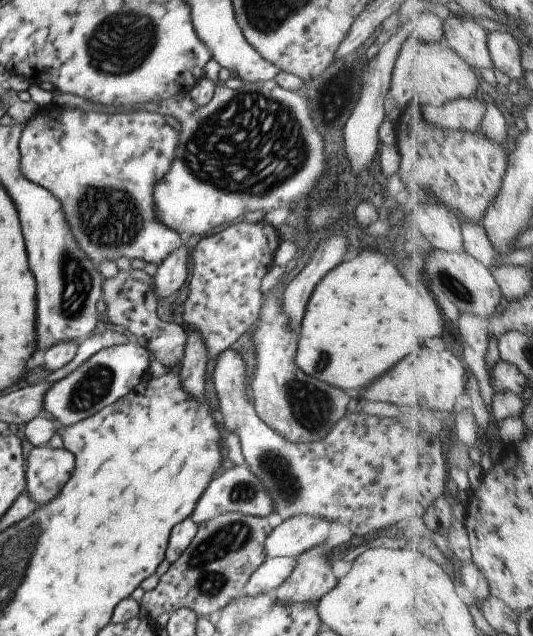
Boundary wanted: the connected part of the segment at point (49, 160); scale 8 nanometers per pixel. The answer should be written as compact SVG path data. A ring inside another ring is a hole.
M52 101L46 106L39 107L35 116L25 122L22 127L21 138L19 138L19 150L21 152L21 172L23 172L23 176L25 176L27 180L31 180L31 182L42 186L45 190L49 190L49 192L61 202L63 212L65 212L65 220L67 220L69 228L71 228L75 242L79 244L80 250L83 250L97 267L103 260L113 260L113 262L116 262L116 260L123 258L123 256L130 261L134 258L139 258L145 260L146 263L159 266L163 264L163 260L165 260L171 252L175 252L177 248L181 248L184 236L177 234L175 230L171 230L171 228L167 228L167 226L163 226L163 224L155 218L153 186L167 174L169 166L173 164L177 146L179 146L179 134L165 121L164 115L141 110L125 113L117 112L115 114L95 111L86 112L75 108L64 109Z

